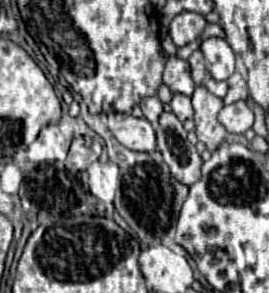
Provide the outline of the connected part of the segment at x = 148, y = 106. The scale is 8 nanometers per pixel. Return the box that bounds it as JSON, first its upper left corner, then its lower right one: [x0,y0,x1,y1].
[140,96,164,124]

